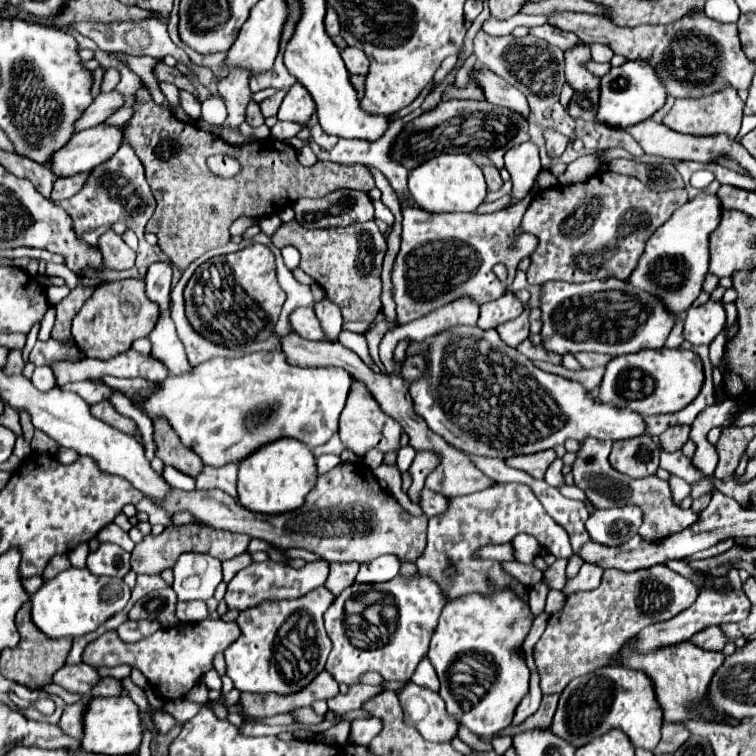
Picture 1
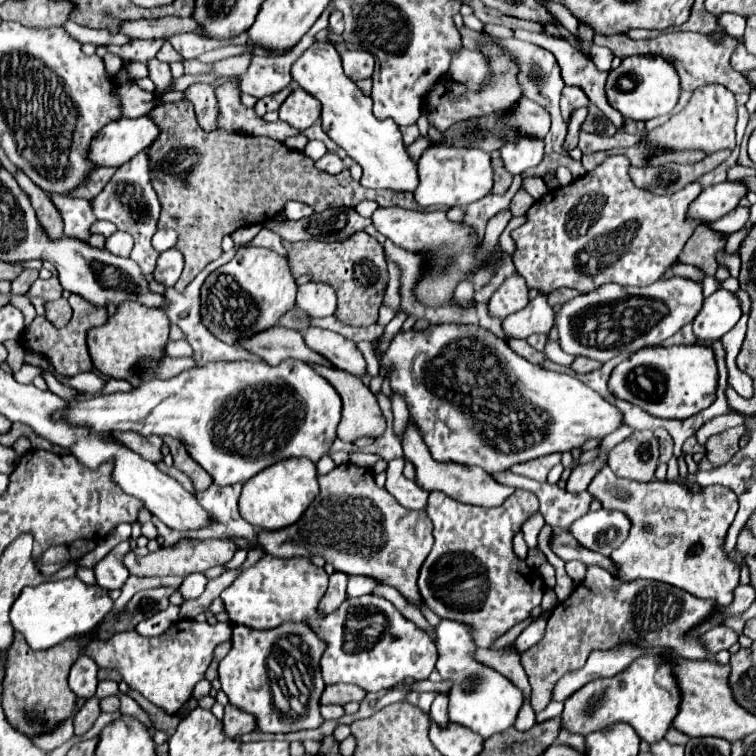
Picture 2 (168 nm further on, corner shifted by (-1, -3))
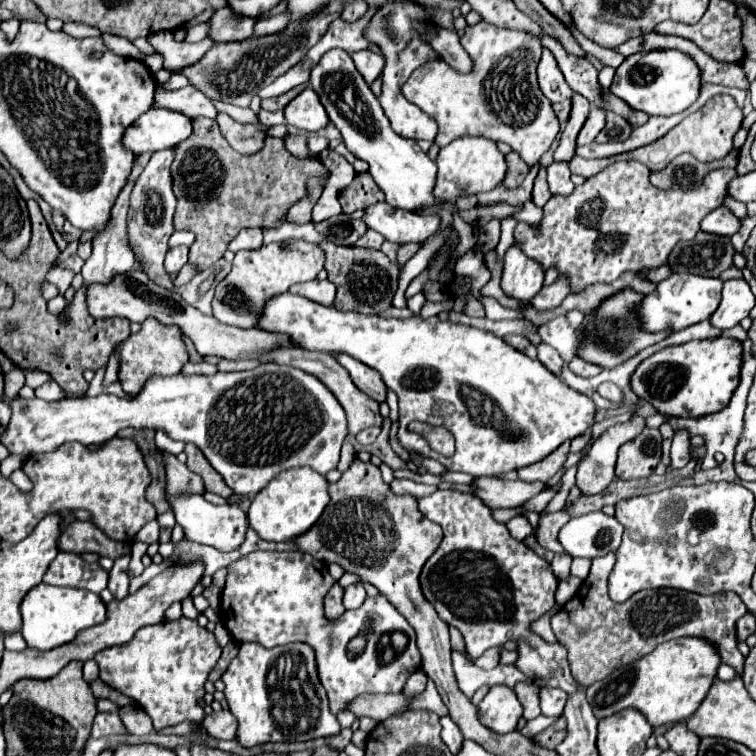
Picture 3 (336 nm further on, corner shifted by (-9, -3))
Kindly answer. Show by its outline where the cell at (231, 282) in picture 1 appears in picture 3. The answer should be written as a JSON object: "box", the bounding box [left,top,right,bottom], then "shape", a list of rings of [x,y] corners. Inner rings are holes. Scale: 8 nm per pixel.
{"box":[213,240,325,328],"shape":[[[305,240],[273,242],[257,250],[241,250],[233,258],[231,272],[215,288],[213,316],[223,324],[253,328],[255,316],[259,316],[259,308],[263,308],[263,300],[287,292],[293,284],[317,278],[317,274],[323,270],[323,262],[325,254],[319,244]]]}

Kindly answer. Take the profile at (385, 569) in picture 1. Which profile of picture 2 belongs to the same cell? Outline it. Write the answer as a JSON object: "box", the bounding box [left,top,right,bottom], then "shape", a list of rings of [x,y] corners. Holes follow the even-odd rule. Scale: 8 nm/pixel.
{"box":[347,576,379,596],"shape":[[[351,576],[349,578],[349,586],[347,586],[347,596],[363,596],[363,594],[371,594],[375,588],[379,586],[379,582],[371,576]]]}

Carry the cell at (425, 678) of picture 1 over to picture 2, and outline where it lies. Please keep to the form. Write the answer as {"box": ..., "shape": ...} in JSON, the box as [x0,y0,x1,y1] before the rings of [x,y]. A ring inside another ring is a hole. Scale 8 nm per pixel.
{"box":[429,692,449,724],"shape":[[[437,692],[435,700],[433,700],[433,704],[431,704],[431,712],[429,712],[429,716],[431,716],[437,724],[447,724],[447,722],[449,722],[449,718],[447,718],[447,702],[449,702],[447,694]]]}

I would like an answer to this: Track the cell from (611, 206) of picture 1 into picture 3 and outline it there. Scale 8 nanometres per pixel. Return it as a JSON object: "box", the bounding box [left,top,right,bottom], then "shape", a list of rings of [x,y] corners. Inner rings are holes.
{"box":[515,160,735,292],"shape":[[[635,160],[615,162],[597,176],[585,180],[583,186],[577,186],[573,194],[551,196],[549,202],[543,206],[545,214],[541,220],[541,228],[533,230],[529,224],[519,222],[515,228],[515,240],[521,244],[527,256],[543,266],[543,270],[557,266],[559,274],[569,276],[571,292],[581,292],[595,282],[613,282],[627,270],[633,270],[645,278],[643,268],[667,264],[667,256],[679,240],[695,238],[695,234],[699,232],[699,220],[707,216],[707,212],[723,204],[723,198],[727,196],[727,186],[735,176],[735,168],[721,168],[707,174],[705,184],[701,184],[697,190],[659,190],[649,182],[649,168],[645,164]]]}

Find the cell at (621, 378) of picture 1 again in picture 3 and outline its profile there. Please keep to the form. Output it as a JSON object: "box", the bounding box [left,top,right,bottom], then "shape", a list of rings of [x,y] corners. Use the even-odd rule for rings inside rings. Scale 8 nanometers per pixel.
{"box":[631,338,743,418],"shape":[[[733,338],[693,340],[681,346],[669,346],[643,360],[631,378],[631,386],[641,400],[647,400],[657,412],[675,418],[695,418],[723,410],[741,378],[743,346]]]}

